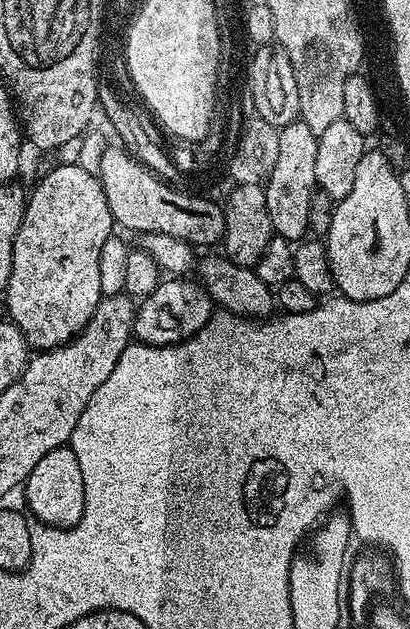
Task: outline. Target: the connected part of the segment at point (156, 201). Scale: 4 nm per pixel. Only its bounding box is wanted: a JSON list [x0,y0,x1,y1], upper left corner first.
[98,144,224,247]

